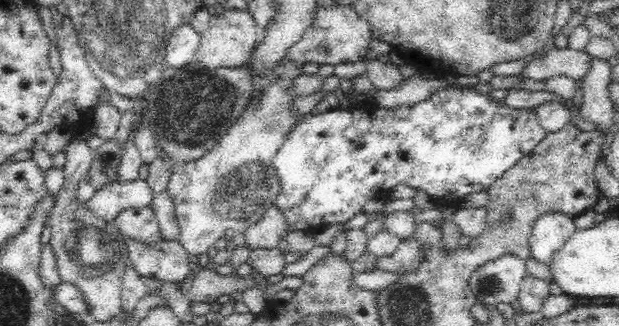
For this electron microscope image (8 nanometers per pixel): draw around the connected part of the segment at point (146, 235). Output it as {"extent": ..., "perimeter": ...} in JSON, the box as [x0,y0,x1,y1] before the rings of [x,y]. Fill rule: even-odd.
{"extent":[114,206,164,245],"perimeter":[[[151,206],[124,208],[116,215],[114,224],[130,240],[146,245],[161,245],[164,242]]]}

